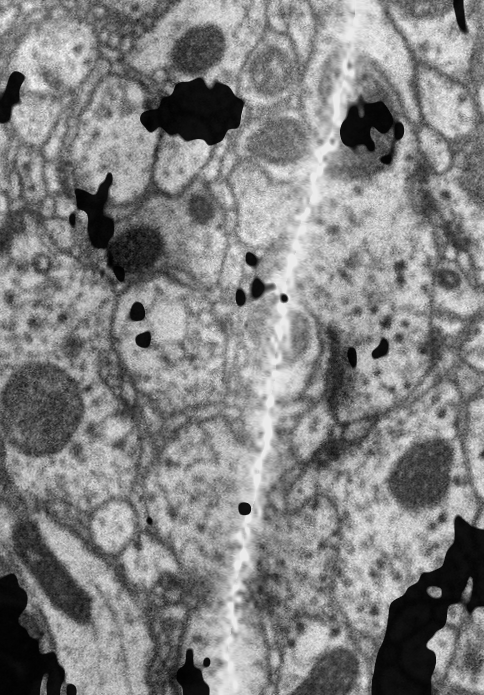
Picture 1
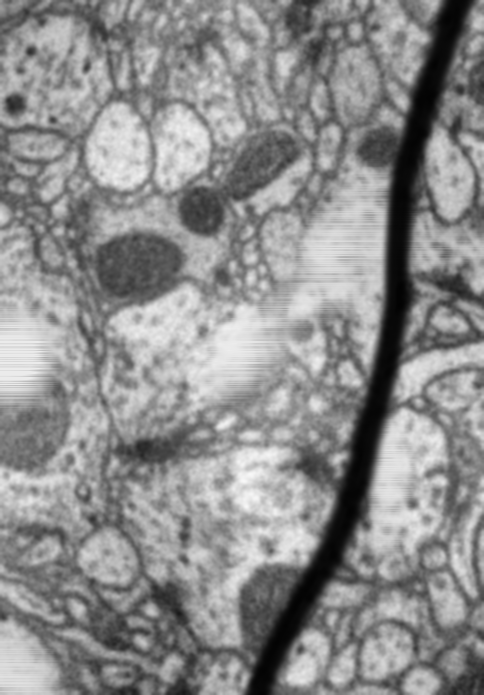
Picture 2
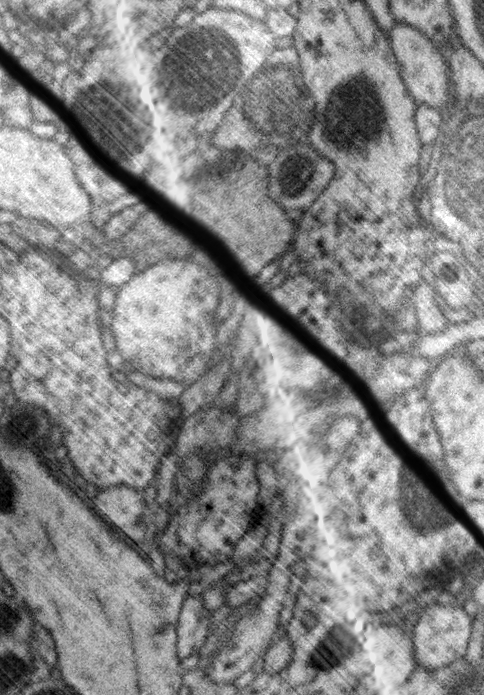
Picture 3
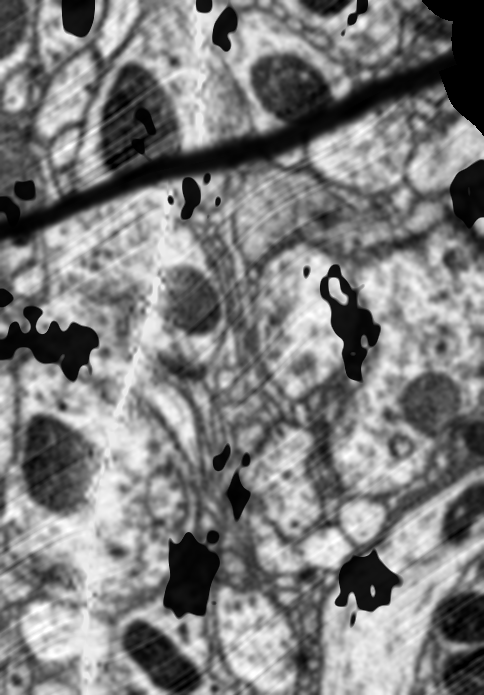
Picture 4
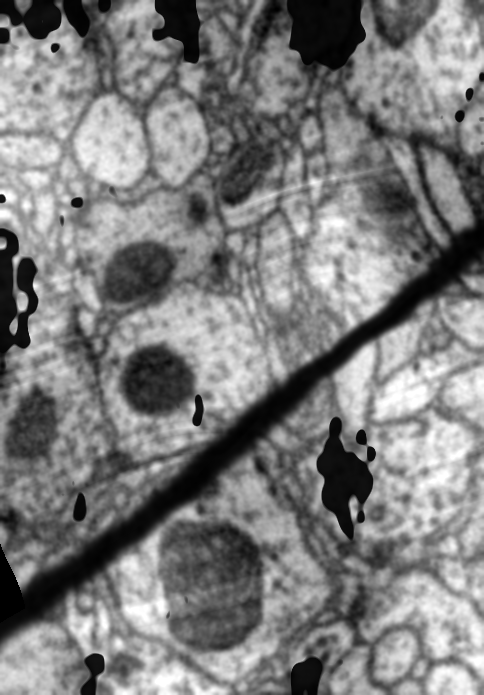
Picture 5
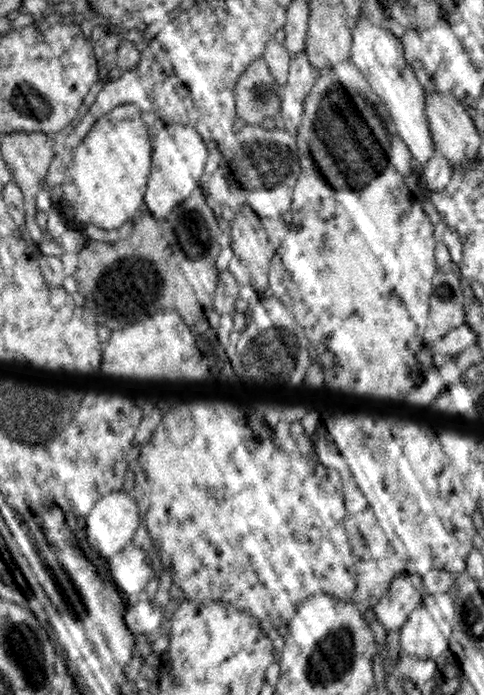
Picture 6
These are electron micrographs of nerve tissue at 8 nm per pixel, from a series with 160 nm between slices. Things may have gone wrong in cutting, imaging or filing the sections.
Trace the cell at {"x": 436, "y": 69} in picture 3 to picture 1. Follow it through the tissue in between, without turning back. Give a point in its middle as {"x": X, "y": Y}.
{"x": 444, "y": 105}

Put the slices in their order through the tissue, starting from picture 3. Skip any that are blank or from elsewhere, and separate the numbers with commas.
3, 4, 1, 6, 2, 5

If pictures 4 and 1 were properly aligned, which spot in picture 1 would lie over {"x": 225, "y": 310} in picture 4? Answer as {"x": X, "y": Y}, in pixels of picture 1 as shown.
{"x": 250, "y": 330}

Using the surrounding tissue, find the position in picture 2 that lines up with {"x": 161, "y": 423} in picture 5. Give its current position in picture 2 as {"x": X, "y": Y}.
{"x": 143, "y": 417}

